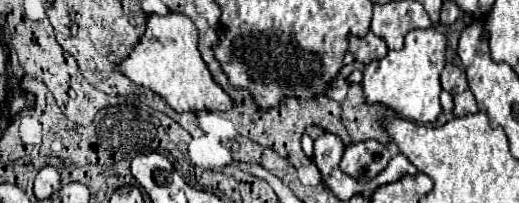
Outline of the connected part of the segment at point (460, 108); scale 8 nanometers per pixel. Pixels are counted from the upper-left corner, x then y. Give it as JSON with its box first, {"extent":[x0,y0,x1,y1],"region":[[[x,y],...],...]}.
{"extent":[454,90,478,116],"region":[[[470,90],[454,96],[454,116],[466,116],[466,114],[476,114],[476,112],[478,112],[476,100]]]}

